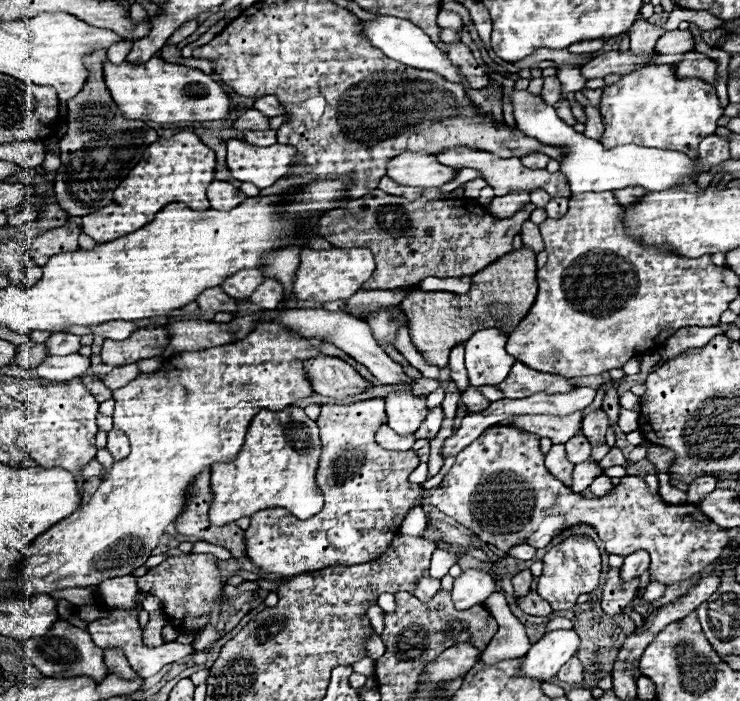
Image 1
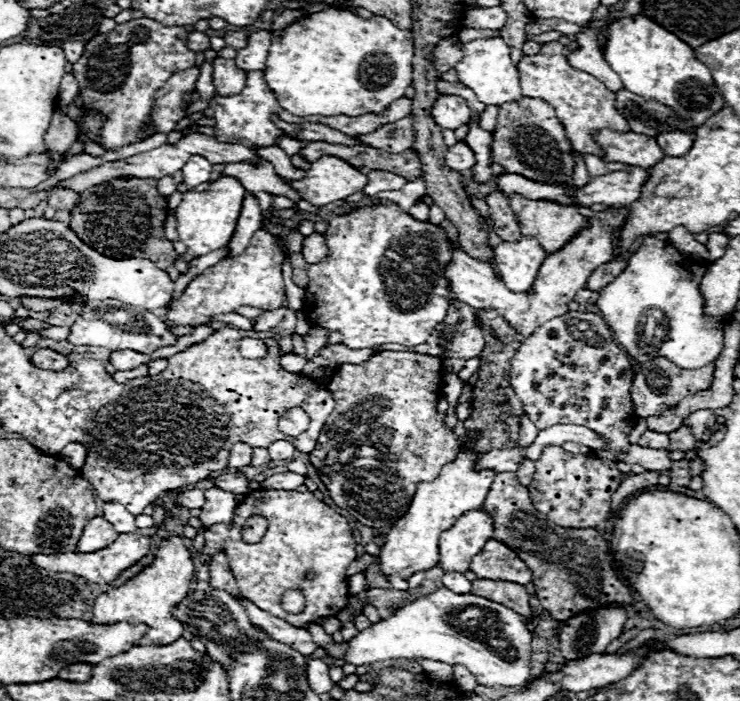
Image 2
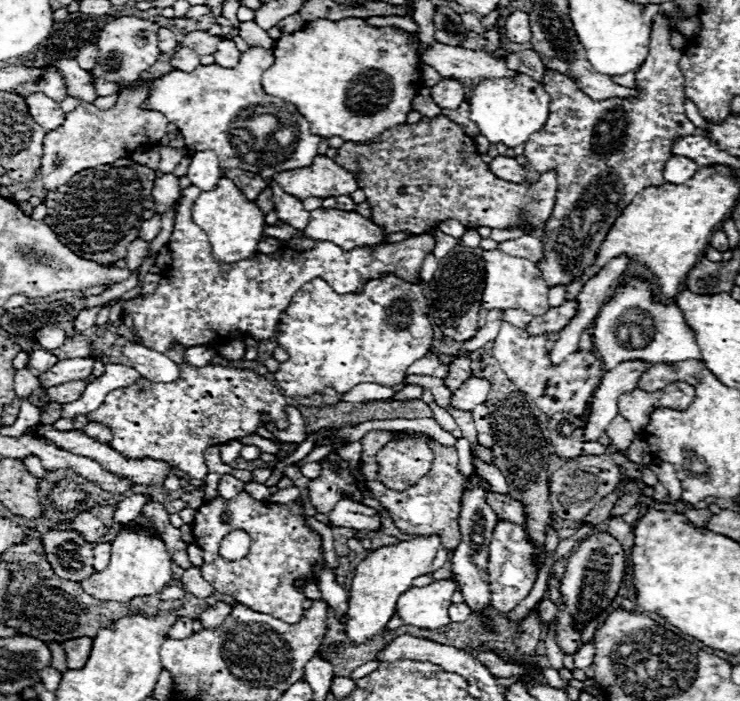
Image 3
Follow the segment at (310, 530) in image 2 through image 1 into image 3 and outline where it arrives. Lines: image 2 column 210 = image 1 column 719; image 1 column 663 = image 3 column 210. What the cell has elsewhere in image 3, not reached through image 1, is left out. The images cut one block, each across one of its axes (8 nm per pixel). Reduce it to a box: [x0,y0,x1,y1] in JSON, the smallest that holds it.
[192,492,324,624]

